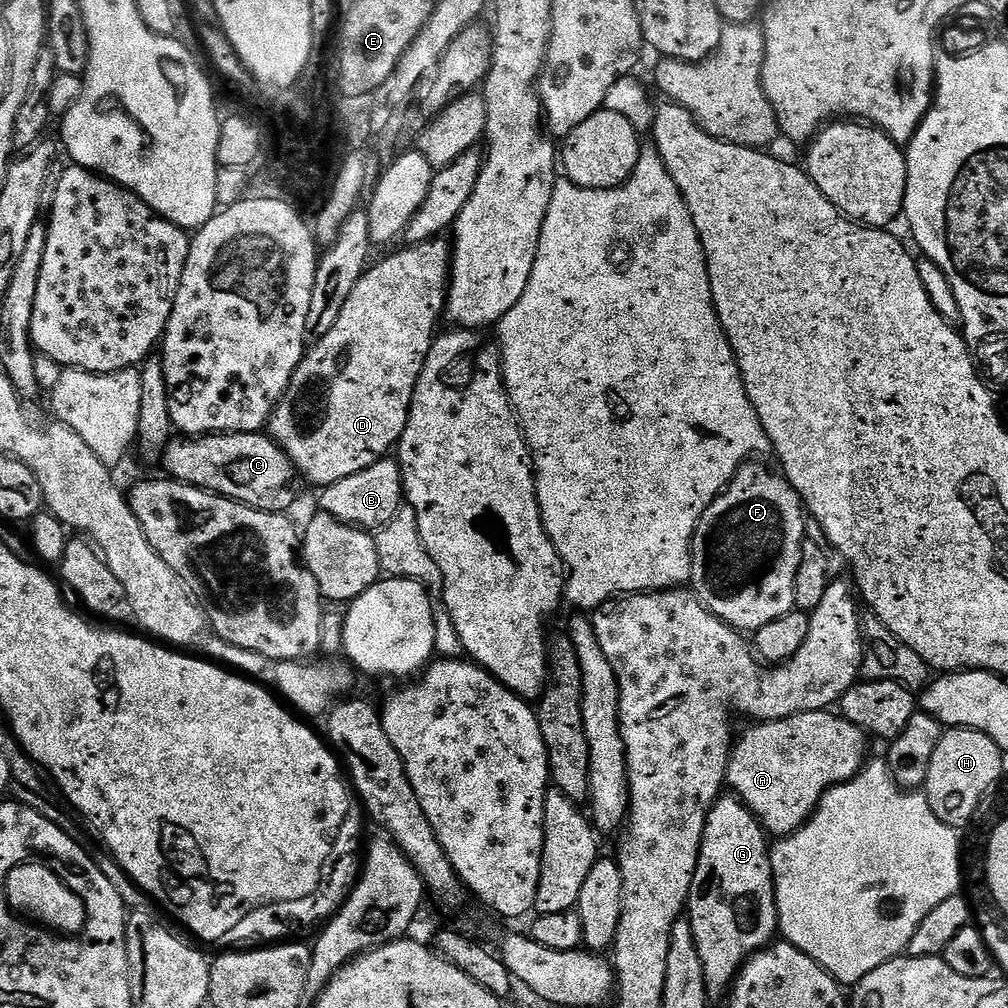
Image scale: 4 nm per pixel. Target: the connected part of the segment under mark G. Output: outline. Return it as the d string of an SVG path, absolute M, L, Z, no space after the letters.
M721 795L704 823L686 918L692 923L698 958L702 958L706 986L712 998L723 997L748 957L767 948L777 935L770 840L755 814L735 795Z

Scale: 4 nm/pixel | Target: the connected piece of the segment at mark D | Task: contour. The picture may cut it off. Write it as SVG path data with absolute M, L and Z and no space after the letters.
M437 238L435 240L427 240L421 244L404 246L401 252L396 252L393 256L386 257L381 264L373 263L365 271L364 277L354 286L354 290L350 290L350 298L346 298L346 306L342 306L342 314L338 314L338 322L334 322L330 334L326 334L326 338L315 341L305 351L304 360L298 366L298 370L290 382L288 393L285 394L283 400L280 401L279 406L273 412L270 421L270 435L272 439L288 455L297 473L303 479L305 476L310 483L317 484L317 489L323 490L330 484L342 482L342 478L350 478L354 474L358 474L362 470L374 466L374 462L385 459L391 453L388 451L391 448L393 451L399 445L402 434L406 430L406 422L412 409L414 390L416 389L418 378L422 374L422 366L430 354L433 340L438 335L436 323L439 322L440 316L442 320L446 312L448 278L452 267L452 250L449 241L446 241L447 239Z

